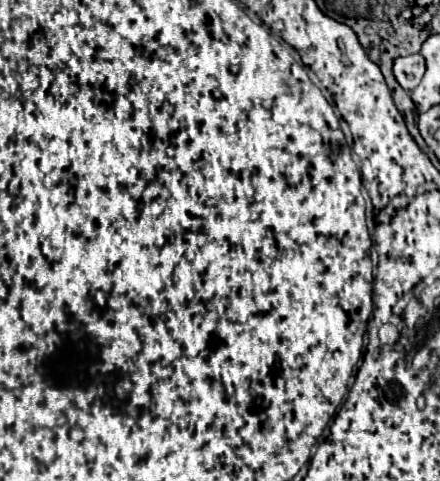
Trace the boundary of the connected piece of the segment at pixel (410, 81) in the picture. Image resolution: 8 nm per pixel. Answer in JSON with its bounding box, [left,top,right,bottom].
[394,54,424,88]

